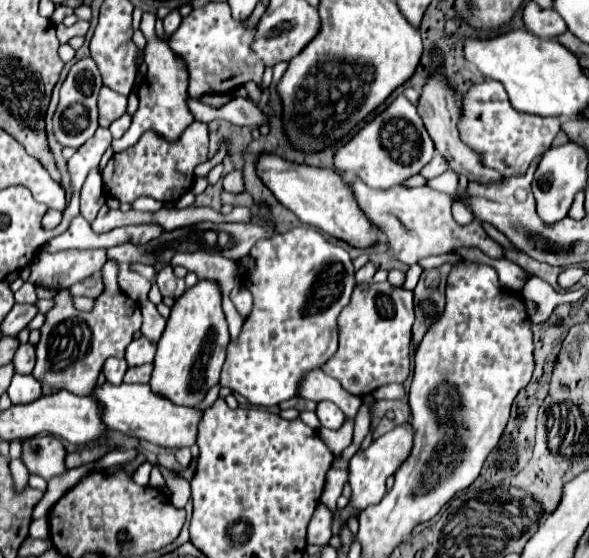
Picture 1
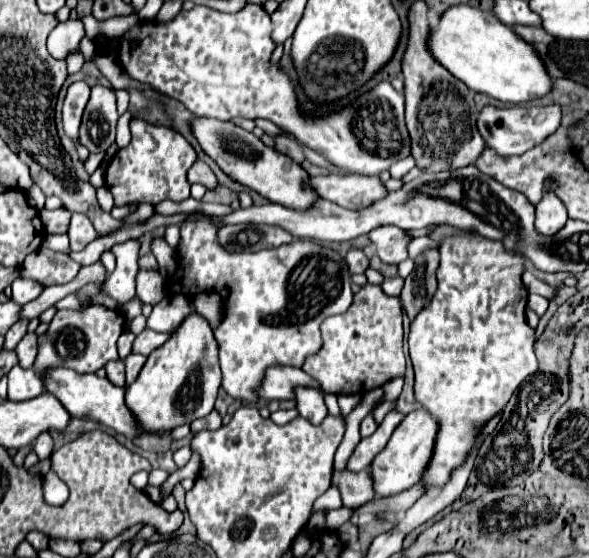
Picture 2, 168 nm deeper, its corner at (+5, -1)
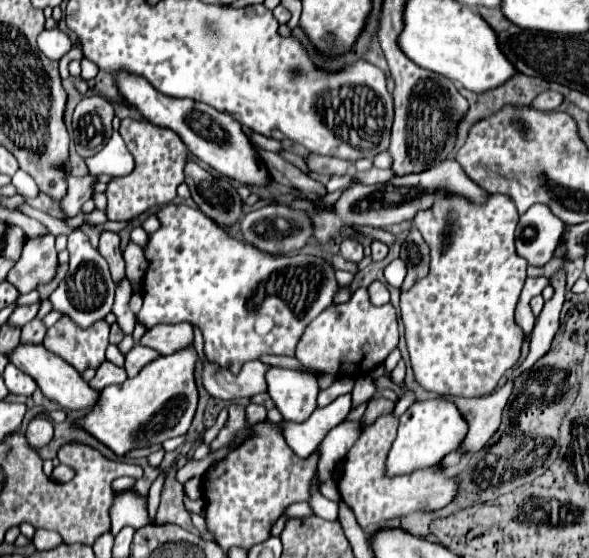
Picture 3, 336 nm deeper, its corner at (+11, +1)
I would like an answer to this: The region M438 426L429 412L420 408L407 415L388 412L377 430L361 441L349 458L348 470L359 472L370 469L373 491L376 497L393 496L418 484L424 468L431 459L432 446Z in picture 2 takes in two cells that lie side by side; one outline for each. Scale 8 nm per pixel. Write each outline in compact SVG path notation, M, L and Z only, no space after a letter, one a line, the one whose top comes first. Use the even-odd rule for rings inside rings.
M423 408L404 415L403 421L393 430L385 448L376 453L375 458L369 464L368 469L370 469L376 497L400 494L418 484L424 468L431 459L436 432L438 432L438 426L435 420Z
M388 412L374 434L366 436L366 438L361 437L361 441L355 448L351 458L349 458L348 470L359 472L360 470L368 469L376 453L385 448L393 430L403 421L403 417L404 414L399 414L399 412Z

